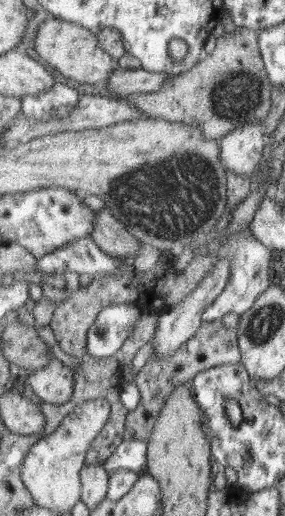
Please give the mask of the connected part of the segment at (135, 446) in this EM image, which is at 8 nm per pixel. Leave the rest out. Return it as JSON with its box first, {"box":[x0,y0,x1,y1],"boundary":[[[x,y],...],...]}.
{"box":[103,440,147,474],"boundary":[[[144,440],[123,441],[103,464],[108,474],[120,469],[137,473],[146,465],[147,443]]]}

